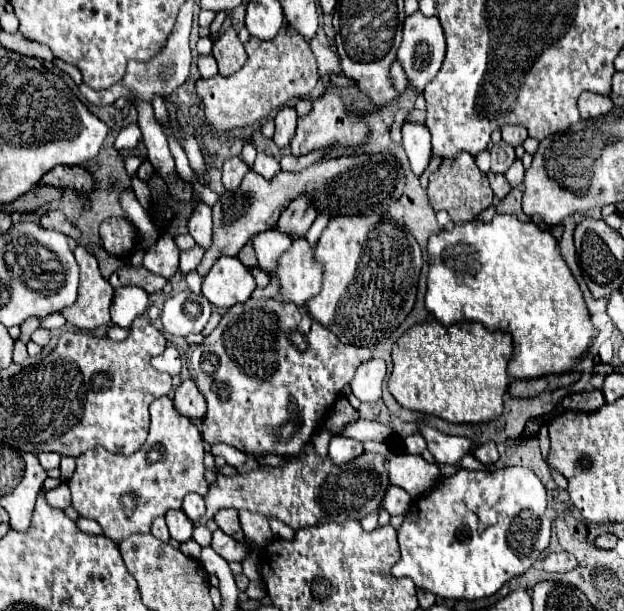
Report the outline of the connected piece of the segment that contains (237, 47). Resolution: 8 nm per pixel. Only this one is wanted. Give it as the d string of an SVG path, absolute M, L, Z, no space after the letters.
M231 27L227 29L215 43L213 43L213 57L217 59L221 75L233 75L239 71L247 59L245 49L237 37L237 31Z

